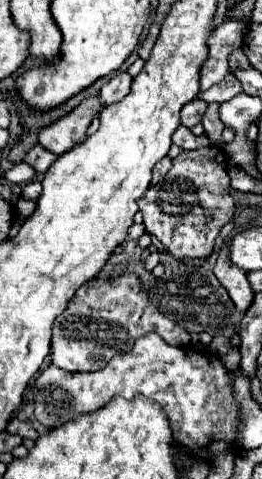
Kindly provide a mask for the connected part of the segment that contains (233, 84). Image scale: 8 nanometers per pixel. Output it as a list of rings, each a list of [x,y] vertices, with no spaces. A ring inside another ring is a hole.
[[[227,73],[227,75],[223,77],[223,81],[219,81],[217,85],[213,85],[213,87],[207,89],[205,93],[201,91],[199,97],[201,97],[203,101],[207,101],[207,103],[211,103],[211,101],[215,101],[215,103],[225,103],[225,101],[233,99],[233,97],[239,95],[239,93],[243,93],[243,87],[239,85],[239,79],[235,79],[233,73]]]

